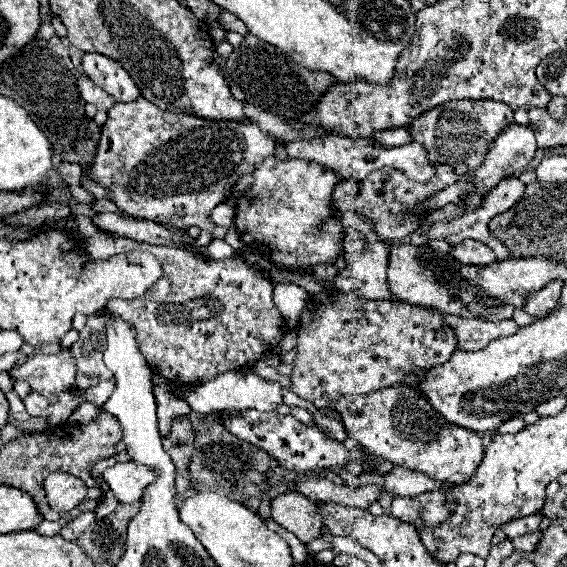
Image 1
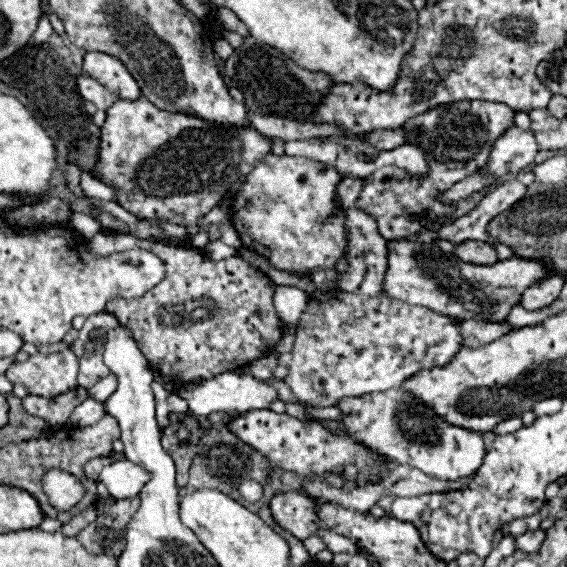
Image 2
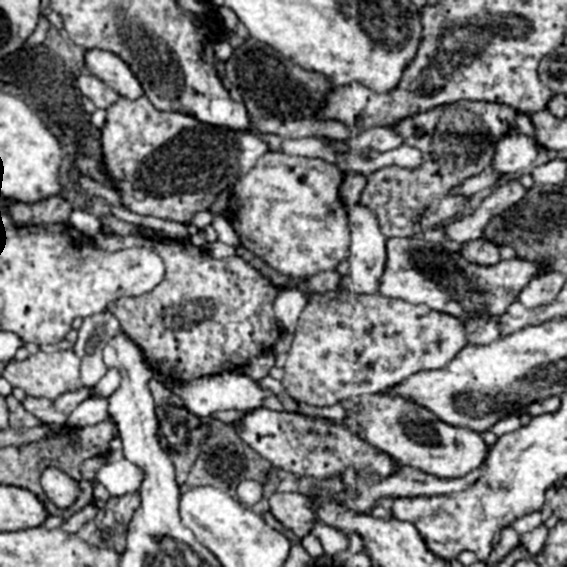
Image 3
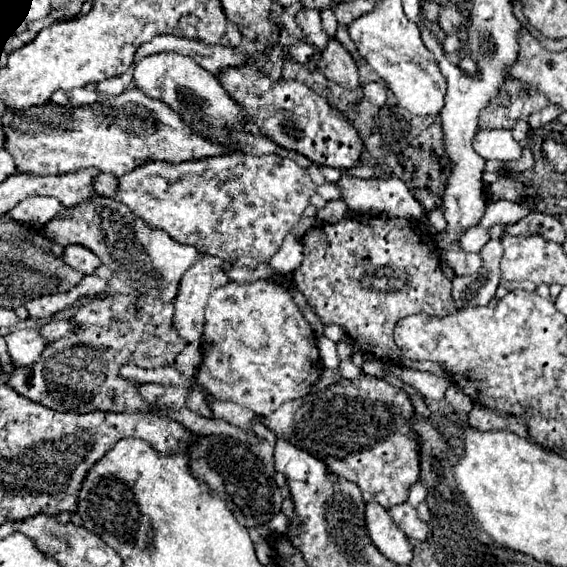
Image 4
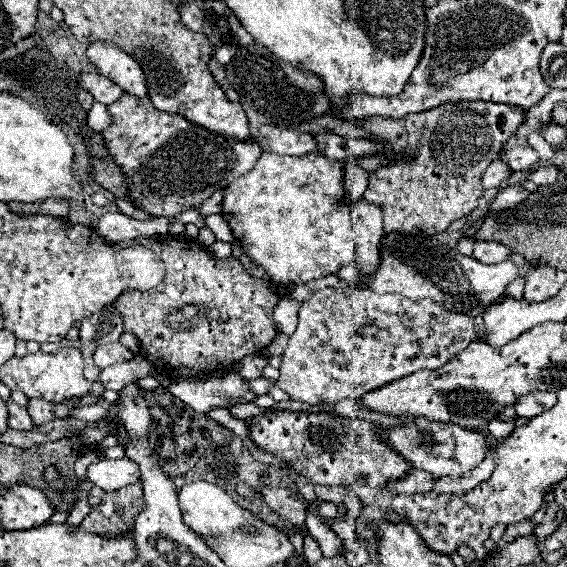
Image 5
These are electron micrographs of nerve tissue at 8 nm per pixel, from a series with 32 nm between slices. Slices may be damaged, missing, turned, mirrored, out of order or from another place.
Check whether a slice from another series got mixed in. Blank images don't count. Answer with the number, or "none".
none

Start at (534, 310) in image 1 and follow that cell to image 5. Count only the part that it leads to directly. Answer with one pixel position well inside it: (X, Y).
(544, 282)

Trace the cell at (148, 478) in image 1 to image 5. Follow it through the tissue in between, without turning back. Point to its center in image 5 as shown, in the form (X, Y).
(113, 475)

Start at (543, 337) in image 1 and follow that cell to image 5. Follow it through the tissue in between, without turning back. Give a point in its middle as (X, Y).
(469, 391)

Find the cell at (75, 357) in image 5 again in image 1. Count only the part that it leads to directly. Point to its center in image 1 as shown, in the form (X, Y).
(50, 374)

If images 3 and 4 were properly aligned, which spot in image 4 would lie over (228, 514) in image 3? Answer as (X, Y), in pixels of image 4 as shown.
(400, 77)

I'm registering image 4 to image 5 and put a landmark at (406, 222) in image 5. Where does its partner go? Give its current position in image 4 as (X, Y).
(149, 309)

